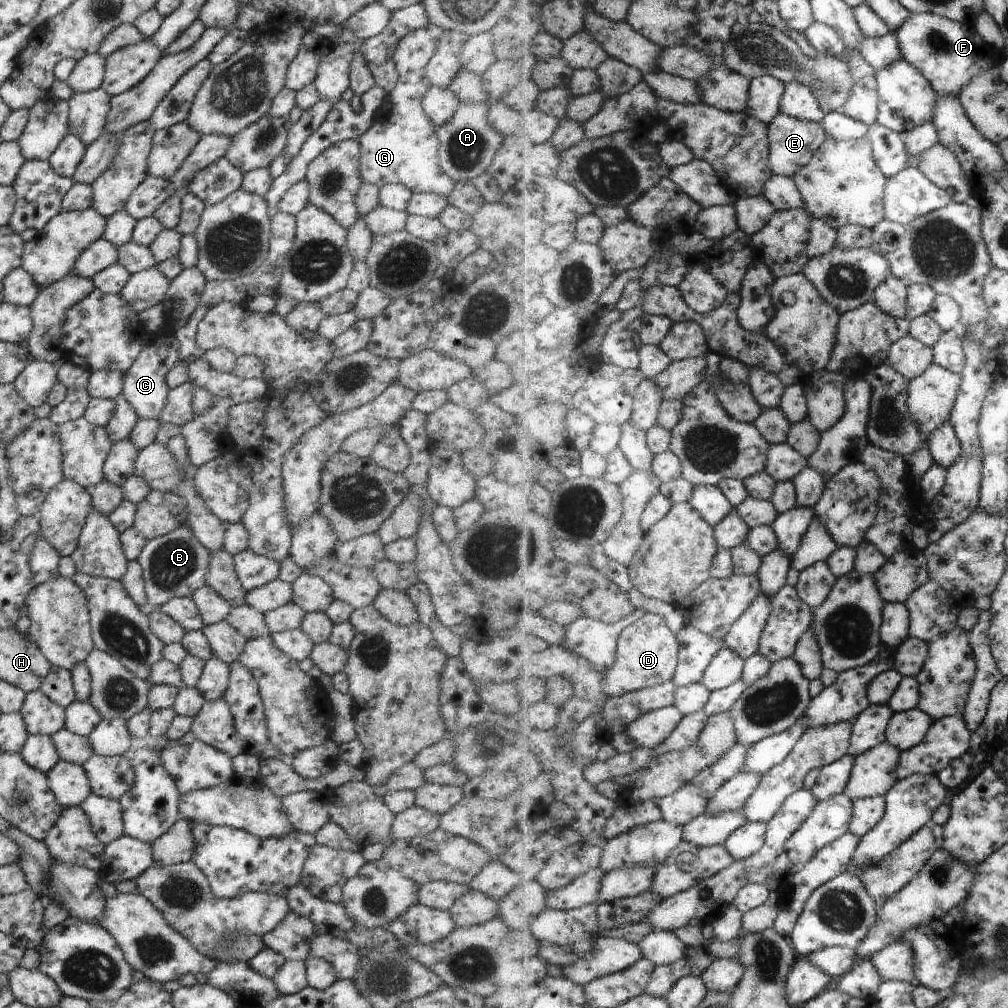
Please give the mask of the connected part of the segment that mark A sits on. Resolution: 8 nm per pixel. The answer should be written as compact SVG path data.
M459 102L454 116L440 128L435 128L440 143L439 164L455 183L472 181L493 165L504 137L488 122L488 106Z

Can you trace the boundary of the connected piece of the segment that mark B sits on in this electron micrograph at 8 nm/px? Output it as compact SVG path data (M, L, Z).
M187 526L148 540L137 558L143 572L148 609L164 606L173 598L191 597L196 590L206 586L210 553Z

